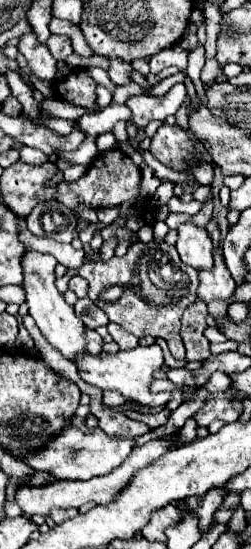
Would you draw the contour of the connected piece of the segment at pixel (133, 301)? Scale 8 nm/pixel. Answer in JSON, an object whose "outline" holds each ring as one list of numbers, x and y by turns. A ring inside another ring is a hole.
{"outline":[[165,242,155,244,133,244,129,246,127,254,117,258,113,256,107,262,85,262,81,268,77,268,77,274,83,276,89,284,89,298,109,316,111,322,123,326,127,332,135,334,137,338,151,334,155,338,163,338,169,344,169,350,173,358,183,360,185,348,183,340,179,336,181,328,181,314,183,310,197,300,197,270,191,266,183,266,175,246,169,246],[145,286,145,298,139,296],[111,288,123,288,121,296,109,298]]}

